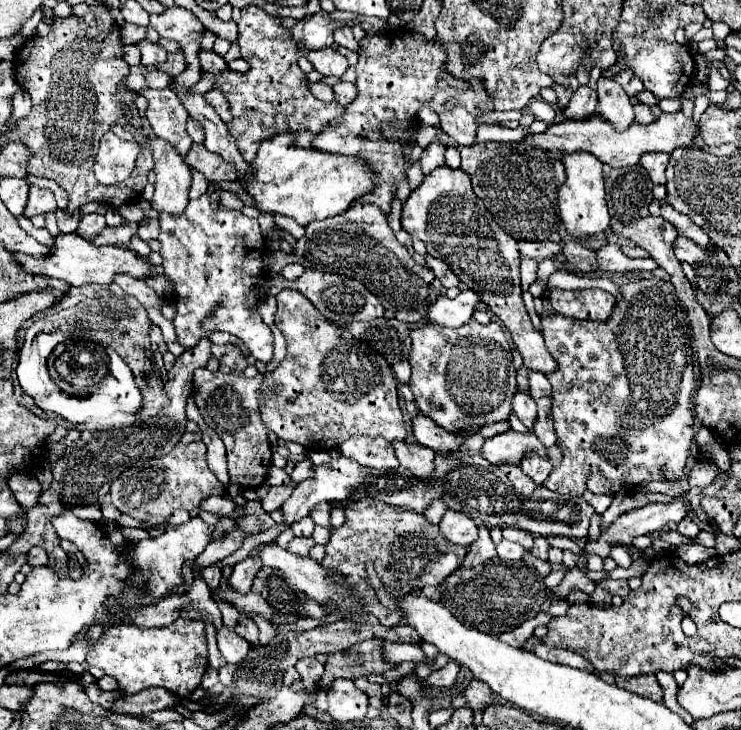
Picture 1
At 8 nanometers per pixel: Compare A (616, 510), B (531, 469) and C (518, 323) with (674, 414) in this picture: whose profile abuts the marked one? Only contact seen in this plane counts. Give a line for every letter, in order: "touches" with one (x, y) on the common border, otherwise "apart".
A: touches (624, 491)
B: touches (548, 476)
C: touches (550, 353)

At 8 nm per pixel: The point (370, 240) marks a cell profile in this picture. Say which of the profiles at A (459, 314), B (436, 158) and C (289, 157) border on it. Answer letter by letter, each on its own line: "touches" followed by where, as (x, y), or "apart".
A: touches (433, 303)
B: apart
C: touches (333, 215)

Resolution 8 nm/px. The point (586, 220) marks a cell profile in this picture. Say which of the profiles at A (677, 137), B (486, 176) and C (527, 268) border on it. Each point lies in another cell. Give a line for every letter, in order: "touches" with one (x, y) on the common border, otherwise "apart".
A: touches (587, 152)
B: touches (557, 194)
C: apart

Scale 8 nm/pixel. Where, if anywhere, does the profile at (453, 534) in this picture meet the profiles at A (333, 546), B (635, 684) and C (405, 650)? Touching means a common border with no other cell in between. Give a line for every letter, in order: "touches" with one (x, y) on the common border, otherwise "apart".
A: touches (448, 540)
B: apart
C: apart

